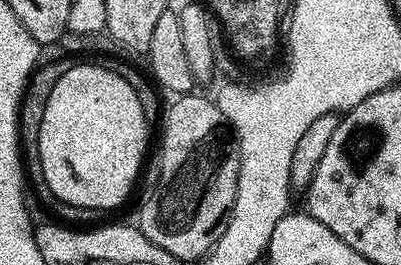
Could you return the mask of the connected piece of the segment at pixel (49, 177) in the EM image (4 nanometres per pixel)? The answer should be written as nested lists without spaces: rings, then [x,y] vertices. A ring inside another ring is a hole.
[[[75,64],[67,72],[63,72],[62,78],[57,81],[55,88],[51,88],[51,96],[47,96],[47,108],[43,108],[42,124],[37,134],[39,144],[39,160],[43,168],[43,180],[47,180],[49,194],[57,202],[65,202],[69,206],[75,206],[78,210],[113,210],[121,206],[129,198],[133,185],[137,182],[137,173],[141,170],[141,161],[145,158],[145,149],[149,146],[149,122],[145,119],[147,107],[142,104],[135,87],[131,85],[116,69],[108,70],[105,66],[81,66]]]

